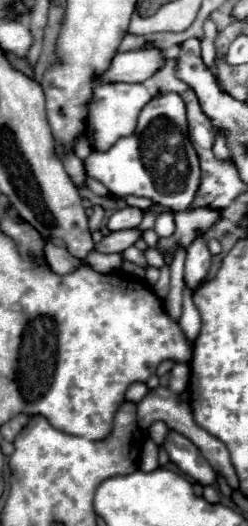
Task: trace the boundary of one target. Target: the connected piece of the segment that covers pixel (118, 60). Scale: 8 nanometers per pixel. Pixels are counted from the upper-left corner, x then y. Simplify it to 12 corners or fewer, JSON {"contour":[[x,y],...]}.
{"contour":[[155,49],[117,53],[105,83],[143,83],[163,65]]}

